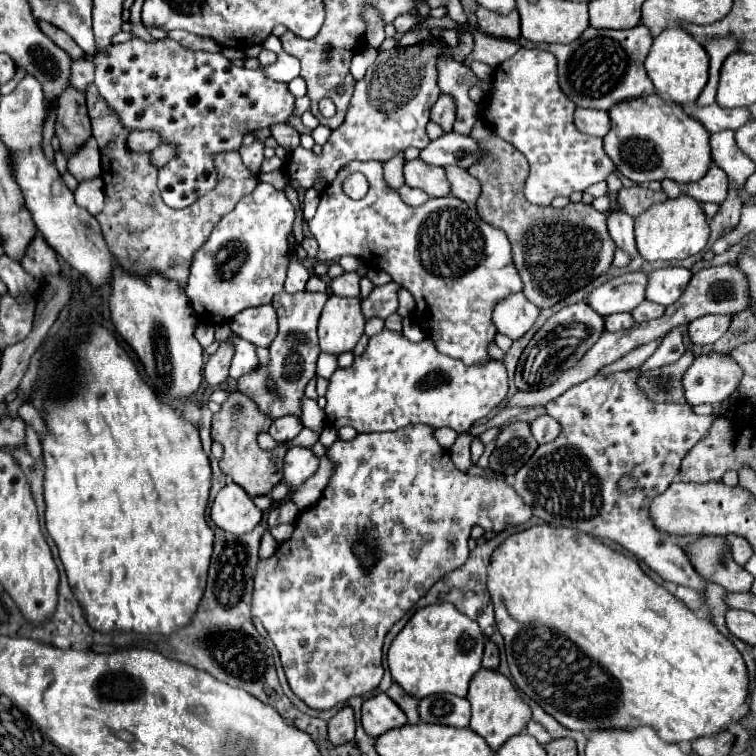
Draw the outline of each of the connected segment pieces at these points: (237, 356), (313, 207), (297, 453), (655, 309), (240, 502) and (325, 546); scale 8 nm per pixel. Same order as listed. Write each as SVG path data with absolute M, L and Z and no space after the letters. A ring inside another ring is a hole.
M231 334L231 336L229 336L229 342L231 342L233 348L235 348L229 376L231 376L233 380L237 380L239 376L255 370L255 368L259 366L259 358L257 358L257 354L255 354L255 346L253 346L251 342L245 342L241 336Z
M309 188L303 198L303 216L305 220L311 220L317 210L317 202L320 200L320 193L315 188Z
M289 448L283 464L283 482L289 486L289 492L295 492L309 476L315 474L319 458L309 448Z
M645 300L631 312L631 316L635 318L635 322L647 322L647 320L659 318L663 312L665 312L665 306L657 306L657 304Z
M229 482L215 496L209 516L221 530L231 534L245 534L261 522L263 512L253 504L249 494L241 486Z
M405 426L401 430L395 432L383 432L383 434L357 434L357 438L353 440L337 440L327 448L327 458L333 462L335 472L327 484L327 488L323 490L323 496L317 500L315 506L303 510L295 522L295 532L293 536L279 544L277 552L271 558L265 558L257 564L255 576L253 576L253 600L251 600L251 614L255 618L261 618L263 628L267 630L269 638L273 640L275 648L279 650L279 658L281 658L281 666L285 670L287 682L293 690L293 694L297 698L301 698L309 708L315 710L329 710L337 704L347 702L351 696L363 696L373 692L381 678L383 678L383 666L381 666L381 648L383 648L383 638L389 632L389 628L409 610L417 604L417 600L421 596L425 596L429 592L429 588L447 572L457 570L459 566L465 564L467 560L467 540L469 540L469 532L475 524L483 526L485 530L491 532L501 532L509 526L519 526L525 524L531 518L531 510L529 506L519 498L519 494L513 490L513 486L505 480L505 478L485 478L485 476L469 476L461 470L455 468L449 452L445 448L439 446L439 442L435 440L435 428L431 426ZM355 542L363 542L367 544L373 552L379 554L379 558L375 558L375 564L371 568L365 568L363 562L357 558L357 554L353 554L353 546Z

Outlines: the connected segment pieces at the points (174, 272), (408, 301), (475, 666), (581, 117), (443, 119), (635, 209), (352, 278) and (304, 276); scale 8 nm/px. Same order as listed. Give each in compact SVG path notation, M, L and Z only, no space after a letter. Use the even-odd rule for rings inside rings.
M93 84L87 86L85 94L93 136L97 138L101 150L101 178L105 184L105 208L95 218L101 224L111 254L129 272L145 274L149 270L157 270L165 278L173 278L181 286L185 286L191 258L209 238L215 220L221 220L235 208L235 204L243 196L255 190L255 186L259 184L257 176L243 164L239 152L215 154L213 160L217 164L217 176L221 176L221 184L217 184L213 192L193 202L193 206L173 210L165 206L159 196L157 168L151 164L151 152L131 152L127 148L131 130L125 130L125 126L121 126L117 114L109 110L107 102L97 94L97 88Z
M401 290L399 292L399 314L401 316L411 316L415 310L415 302L413 302L413 296L407 292L407 290Z
M433 604L417 610L413 618L405 624L405 628L395 636L387 652L387 662L389 662L393 680L413 698L425 698L429 694L441 694L441 692L467 696L469 680L481 668L483 646L485 646L485 638L475 620L461 614L453 604Z
M577 108L575 110L575 126L587 136L603 138L611 128L611 118L603 110L593 108Z
M439 96L439 100L431 108L431 120L439 124L445 132L453 128L455 122L455 110L453 110L453 100L449 96Z
M633 186L633 188L623 188L619 192L619 204L621 208L629 214L629 216L639 216L643 210L647 210L651 204L657 204L657 202L665 202L667 196L663 190L659 192L653 192L645 186Z
M345 272L331 280L331 290L337 296L359 296L359 280L357 272Z
M291 262L287 280L285 280L285 292L303 292L305 284L309 280L309 272L301 262Z

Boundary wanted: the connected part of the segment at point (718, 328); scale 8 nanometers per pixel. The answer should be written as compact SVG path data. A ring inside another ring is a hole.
M715 314L715 316L701 316L687 326L687 336L691 344L697 346L709 346L717 342L729 328L731 316L725 314Z

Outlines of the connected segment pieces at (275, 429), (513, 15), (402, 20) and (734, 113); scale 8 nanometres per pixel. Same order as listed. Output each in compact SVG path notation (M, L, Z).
M283 416L283 418L277 418L273 420L271 428L269 428L269 434L277 440L277 438L295 438L299 432L301 432L301 422L297 416Z
M477 8L477 22L479 28L495 38L519 38L519 12L513 10L507 16L501 16L497 12L491 12L487 8Z
M405 13L401 14L401 16L399 16L395 22L393 22L393 26L397 28L397 32L399 32L399 34L405 34L407 30L411 30L411 28L415 26L416 22L417 16L415 16L415 14Z
M717 104L699 108L695 106L691 110L691 116L697 118L711 134L713 132L721 132L721 130L737 130L741 128L751 116L747 108L721 108Z

